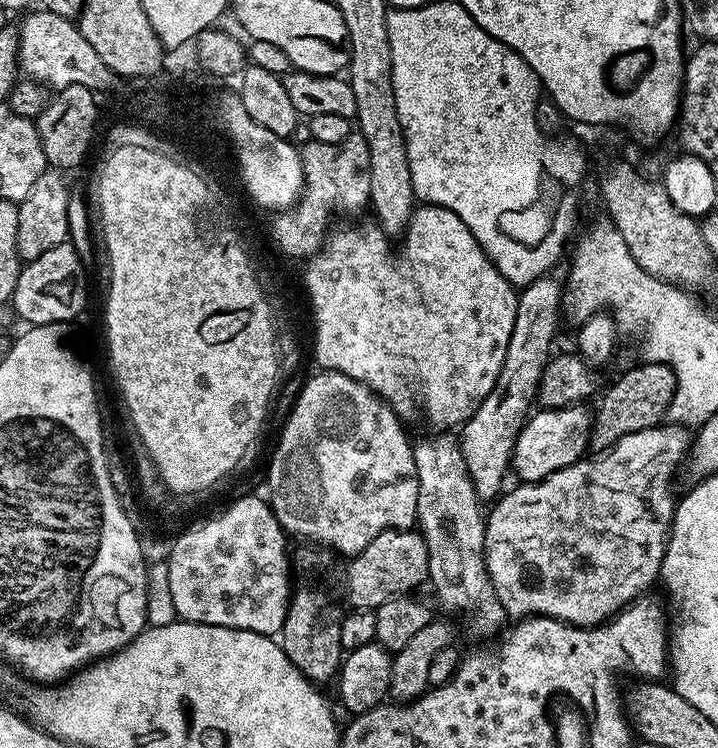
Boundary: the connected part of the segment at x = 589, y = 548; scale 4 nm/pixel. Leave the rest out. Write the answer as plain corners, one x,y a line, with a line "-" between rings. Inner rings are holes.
671,422
661,423
654,428
638,430
634,434
626,434
613,448
603,454
593,455
593,460
581,458
576,464
566,466
544,480
533,484
517,483
513,492
505,491
491,505
484,525
484,565
488,571
490,582
498,594
498,602
502,602
505,613
512,618
527,618
529,616
549,616
567,624
576,624
580,628
595,628
605,620
611,620
616,613
621,612
627,604
645,595
648,588
660,579
660,567
668,538
672,530
672,515
676,513
677,497
672,497
672,483
676,480
676,471
682,468
690,452
689,429

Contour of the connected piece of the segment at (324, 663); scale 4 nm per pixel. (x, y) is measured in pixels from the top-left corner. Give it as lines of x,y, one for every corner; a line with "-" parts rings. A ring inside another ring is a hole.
300,546
291,553
290,572
294,577
294,591
288,601
288,613
282,633
282,647
286,658
298,666
305,678
317,686
337,679
346,649
340,645
340,626
332,609
332,595
342,588
342,564
337,553
323,546

